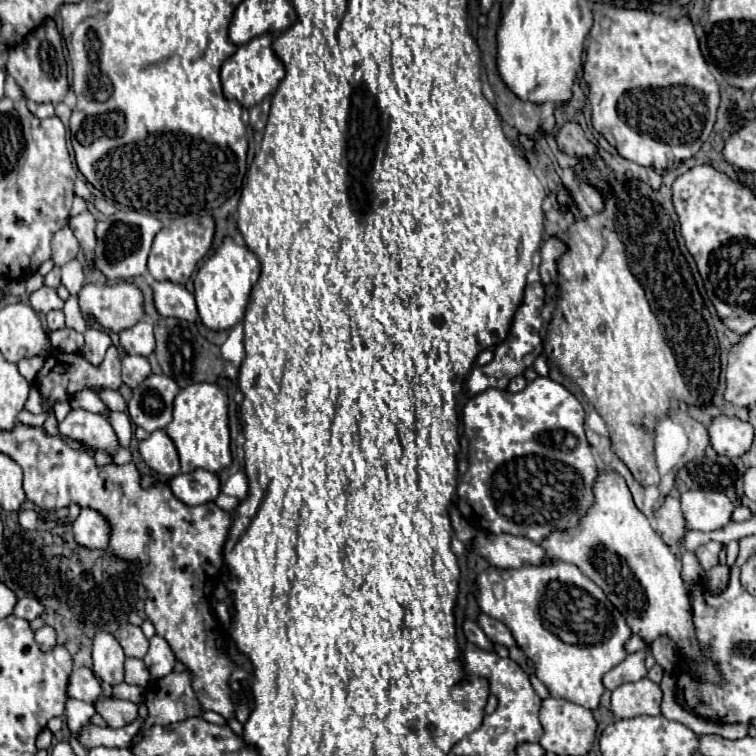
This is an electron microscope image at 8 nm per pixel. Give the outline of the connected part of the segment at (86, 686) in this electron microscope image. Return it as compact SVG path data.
M73 668L67 682L67 698L95 704L99 696L101 696L101 686L95 674L89 668Z

